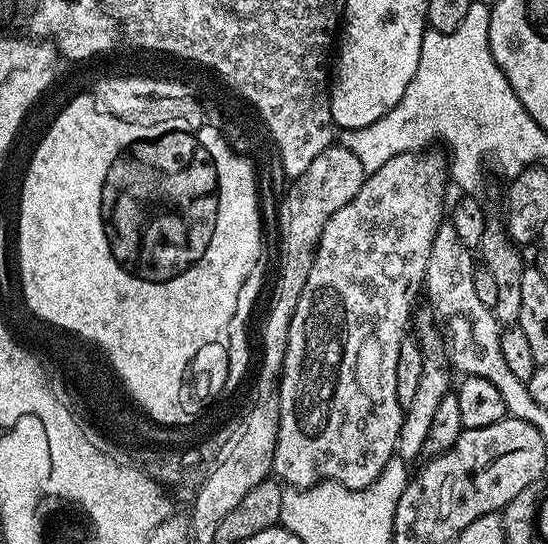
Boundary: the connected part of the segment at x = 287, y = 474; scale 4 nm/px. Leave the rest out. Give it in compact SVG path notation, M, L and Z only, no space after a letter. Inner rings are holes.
M420 150L416 153L406 152L394 156L381 166L381 170L370 173L364 179L361 190L329 222L325 222L325 230L321 230L319 245L315 248L313 264L309 266L309 276L305 278L305 286L297 298L297 306L293 310L293 318L289 322L289 334L285 346L283 368L279 371L279 433L275 443L275 457L271 463L274 475L284 485L293 488L311 488L314 484L331 481L343 485L344 488L368 488L378 478L381 470L396 455L395 443L403 425L404 405L397 394L397 374L401 367L399 351L403 348L403 327L411 318L411 307L415 304L415 295L420 295L423 279L427 273L427 262L431 253L433 238L439 225L444 223L443 191L449 185L449 164L444 153ZM303 348L307 348L307 384L303 384Z

